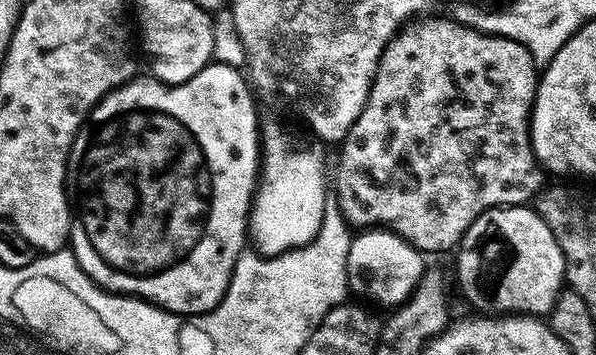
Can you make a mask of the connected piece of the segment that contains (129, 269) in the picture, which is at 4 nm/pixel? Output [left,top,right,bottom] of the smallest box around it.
[68,62,260,316]

